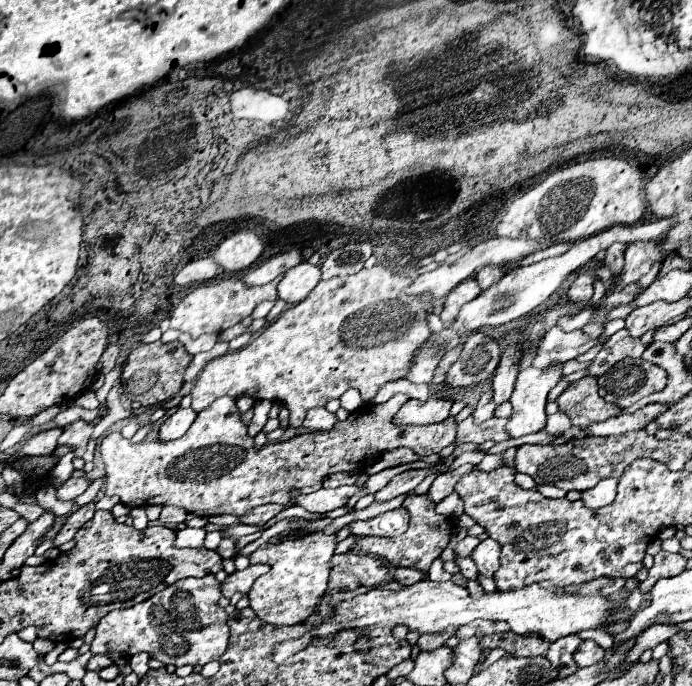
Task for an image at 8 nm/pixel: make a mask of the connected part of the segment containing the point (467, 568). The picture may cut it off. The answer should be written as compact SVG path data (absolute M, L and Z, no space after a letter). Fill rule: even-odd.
M456 557L454 561L456 561L456 565L460 567L460 571L466 579L476 579L478 569L476 569L476 563L472 561L472 557Z

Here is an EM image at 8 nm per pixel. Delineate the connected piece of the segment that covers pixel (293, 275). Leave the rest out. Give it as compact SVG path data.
M300 263L292 267L278 283L278 297L290 305L296 305L308 297L308 293L318 285L318 281L320 267L312 263Z

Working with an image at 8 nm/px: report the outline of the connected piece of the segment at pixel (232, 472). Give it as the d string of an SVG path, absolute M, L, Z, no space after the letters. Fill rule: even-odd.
M394 395L384 405L366 403L360 409L352 411L346 421L338 421L334 429L330 431L314 431L296 435L282 443L266 443L264 447L256 449L254 439L246 433L246 425L240 419L240 411L232 397L218 397L208 409L202 409L188 429L188 433L180 439L172 441L160 441L158 437L154 441L140 441L132 443L130 439L124 439L118 431L106 435L100 443L100 455L106 469L106 491L108 495L118 495L120 501L126 507L146 507L146 505L176 505L186 509L188 513L210 517L210 515L224 515L224 511L240 511L240 515L250 513L258 505L266 503L286 503L290 489L300 489L304 493L318 491L322 487L324 477L340 471L362 471L372 461L376 461L384 451L396 449L396 447L410 447L420 457L440 453L444 447L448 447L456 437L456 423L454 417L448 417L446 421L438 425L394 425L392 417L396 411L406 403L408 397Z

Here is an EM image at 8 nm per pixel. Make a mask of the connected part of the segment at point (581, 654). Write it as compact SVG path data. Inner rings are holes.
M582 641L582 645L578 647L574 659L578 663L578 667L588 667L588 665L594 665L598 661L602 661L606 655L606 649L602 649L598 643L594 641Z

